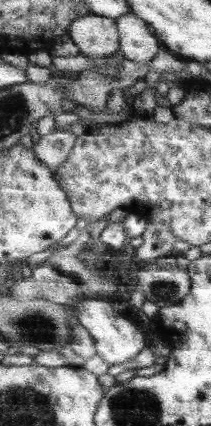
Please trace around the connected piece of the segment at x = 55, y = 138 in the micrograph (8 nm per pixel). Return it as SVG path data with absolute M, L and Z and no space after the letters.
M61 129L42 136L33 148L37 157L57 174L72 157L77 141L78 136L70 129Z

